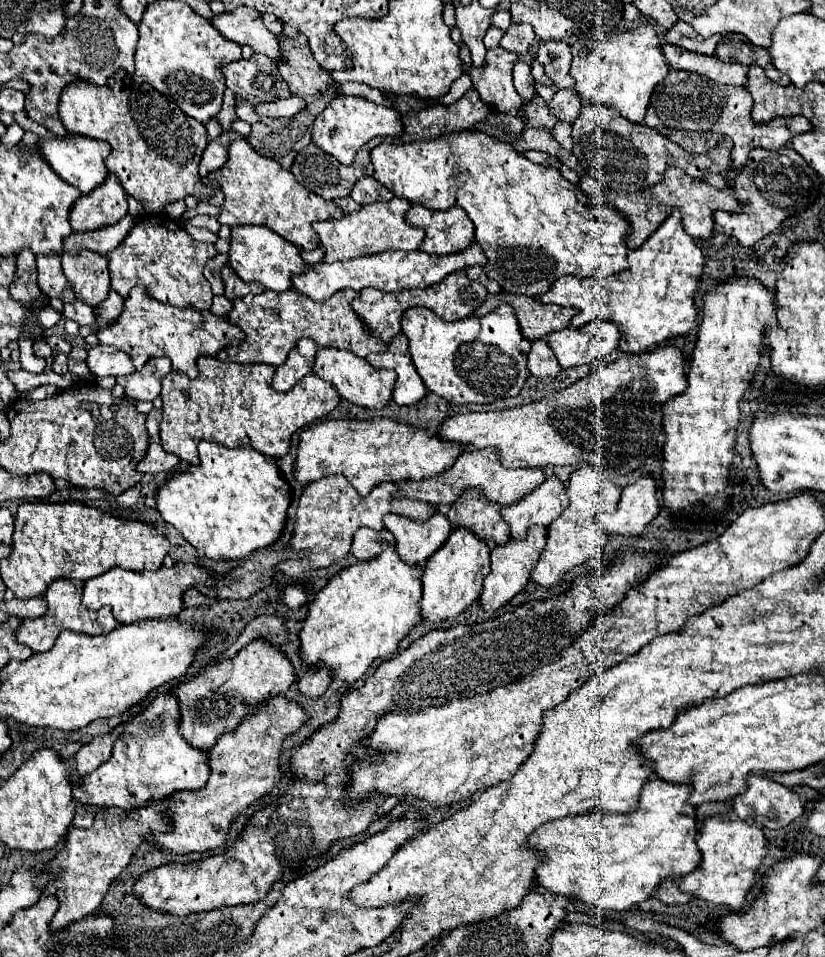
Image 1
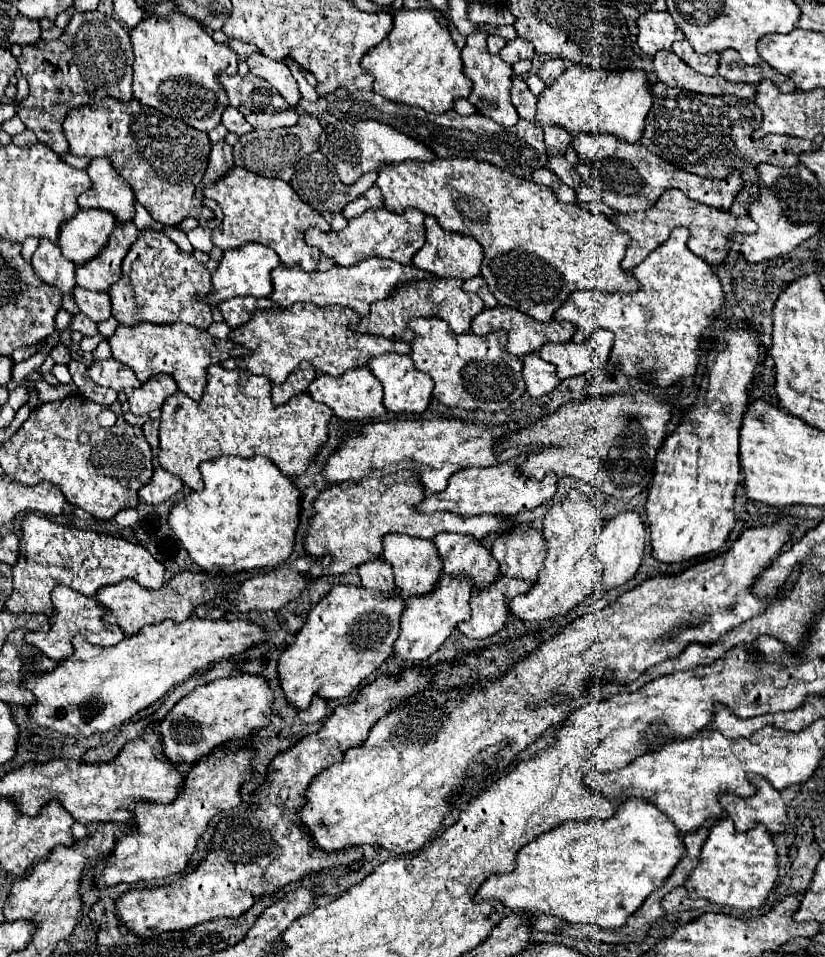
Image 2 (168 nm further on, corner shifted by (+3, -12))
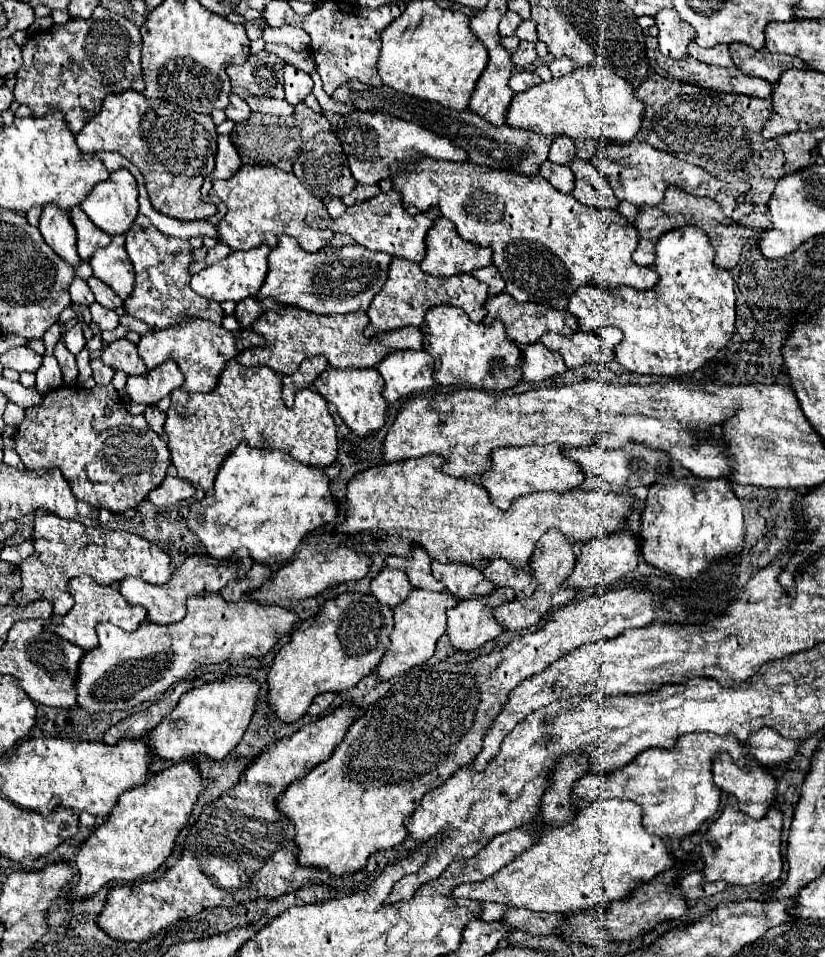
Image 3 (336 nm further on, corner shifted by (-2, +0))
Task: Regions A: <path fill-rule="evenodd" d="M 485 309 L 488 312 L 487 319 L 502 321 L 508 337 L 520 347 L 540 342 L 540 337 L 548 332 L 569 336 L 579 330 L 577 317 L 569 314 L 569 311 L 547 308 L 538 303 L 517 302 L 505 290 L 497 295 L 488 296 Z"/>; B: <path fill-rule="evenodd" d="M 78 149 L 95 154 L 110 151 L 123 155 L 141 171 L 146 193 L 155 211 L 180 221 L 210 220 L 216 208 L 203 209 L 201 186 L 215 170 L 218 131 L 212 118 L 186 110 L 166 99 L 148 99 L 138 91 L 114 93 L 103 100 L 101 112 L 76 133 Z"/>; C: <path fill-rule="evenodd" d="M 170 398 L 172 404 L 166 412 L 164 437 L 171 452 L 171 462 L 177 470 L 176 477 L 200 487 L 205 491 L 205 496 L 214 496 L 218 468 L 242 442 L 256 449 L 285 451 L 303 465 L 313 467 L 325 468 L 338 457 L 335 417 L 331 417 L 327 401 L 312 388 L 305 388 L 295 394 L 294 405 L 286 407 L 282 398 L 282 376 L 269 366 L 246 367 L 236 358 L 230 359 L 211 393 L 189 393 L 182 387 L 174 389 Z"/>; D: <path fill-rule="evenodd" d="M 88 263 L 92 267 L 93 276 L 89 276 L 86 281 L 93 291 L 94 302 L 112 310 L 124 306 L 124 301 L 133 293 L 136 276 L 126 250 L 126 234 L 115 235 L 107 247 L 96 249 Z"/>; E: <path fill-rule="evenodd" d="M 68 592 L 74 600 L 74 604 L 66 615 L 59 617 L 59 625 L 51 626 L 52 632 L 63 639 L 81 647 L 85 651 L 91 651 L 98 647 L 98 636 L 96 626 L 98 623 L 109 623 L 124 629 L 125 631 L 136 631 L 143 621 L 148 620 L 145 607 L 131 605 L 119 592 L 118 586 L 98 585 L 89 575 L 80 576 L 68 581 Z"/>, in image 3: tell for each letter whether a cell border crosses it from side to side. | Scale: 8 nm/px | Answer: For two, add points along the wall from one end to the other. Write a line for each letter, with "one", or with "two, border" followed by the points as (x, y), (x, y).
A: one
B: one
C: one
D: two, border (93, 276), (104, 282), (123, 302)
E: one

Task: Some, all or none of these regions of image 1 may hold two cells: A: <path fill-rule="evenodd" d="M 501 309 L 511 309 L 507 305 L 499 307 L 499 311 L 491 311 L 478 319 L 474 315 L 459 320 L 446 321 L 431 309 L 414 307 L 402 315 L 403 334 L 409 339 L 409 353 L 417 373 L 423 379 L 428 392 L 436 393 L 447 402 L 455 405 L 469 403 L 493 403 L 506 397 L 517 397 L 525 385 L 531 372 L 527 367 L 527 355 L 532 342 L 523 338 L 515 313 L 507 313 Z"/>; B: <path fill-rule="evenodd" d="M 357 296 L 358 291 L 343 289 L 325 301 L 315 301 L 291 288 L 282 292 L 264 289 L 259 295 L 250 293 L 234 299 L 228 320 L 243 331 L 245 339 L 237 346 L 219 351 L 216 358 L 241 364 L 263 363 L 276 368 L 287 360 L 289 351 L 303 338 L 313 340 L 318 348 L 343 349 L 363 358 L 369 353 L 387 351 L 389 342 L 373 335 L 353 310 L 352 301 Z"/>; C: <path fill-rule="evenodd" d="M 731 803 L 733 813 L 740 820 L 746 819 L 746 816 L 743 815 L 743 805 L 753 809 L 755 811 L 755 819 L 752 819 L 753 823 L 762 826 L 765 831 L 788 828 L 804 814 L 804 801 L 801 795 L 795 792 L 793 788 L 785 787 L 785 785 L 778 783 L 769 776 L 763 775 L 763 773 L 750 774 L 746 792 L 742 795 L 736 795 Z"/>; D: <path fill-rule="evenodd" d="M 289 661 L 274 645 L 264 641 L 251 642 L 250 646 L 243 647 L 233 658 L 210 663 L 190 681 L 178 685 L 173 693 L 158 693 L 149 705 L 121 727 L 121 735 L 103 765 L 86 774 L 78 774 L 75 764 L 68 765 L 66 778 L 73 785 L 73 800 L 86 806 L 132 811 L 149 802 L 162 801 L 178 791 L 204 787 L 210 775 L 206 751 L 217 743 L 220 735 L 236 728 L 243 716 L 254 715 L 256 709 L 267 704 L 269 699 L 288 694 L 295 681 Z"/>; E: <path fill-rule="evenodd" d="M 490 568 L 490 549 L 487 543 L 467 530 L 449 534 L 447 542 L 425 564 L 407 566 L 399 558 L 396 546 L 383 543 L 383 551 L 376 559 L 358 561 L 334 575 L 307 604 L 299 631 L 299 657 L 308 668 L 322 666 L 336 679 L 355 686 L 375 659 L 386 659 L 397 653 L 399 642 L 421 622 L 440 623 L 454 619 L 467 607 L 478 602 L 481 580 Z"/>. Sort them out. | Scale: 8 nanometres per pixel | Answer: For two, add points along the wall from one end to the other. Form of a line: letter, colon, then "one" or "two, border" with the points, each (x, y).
A: one
B: one
C: one
D: two, border (173, 693), (179, 710), (178, 732), (180, 736), (192, 746), (205, 752)
E: two, border (423, 565), (420, 577), (421, 596), (419, 604), (419, 617), (422, 621)

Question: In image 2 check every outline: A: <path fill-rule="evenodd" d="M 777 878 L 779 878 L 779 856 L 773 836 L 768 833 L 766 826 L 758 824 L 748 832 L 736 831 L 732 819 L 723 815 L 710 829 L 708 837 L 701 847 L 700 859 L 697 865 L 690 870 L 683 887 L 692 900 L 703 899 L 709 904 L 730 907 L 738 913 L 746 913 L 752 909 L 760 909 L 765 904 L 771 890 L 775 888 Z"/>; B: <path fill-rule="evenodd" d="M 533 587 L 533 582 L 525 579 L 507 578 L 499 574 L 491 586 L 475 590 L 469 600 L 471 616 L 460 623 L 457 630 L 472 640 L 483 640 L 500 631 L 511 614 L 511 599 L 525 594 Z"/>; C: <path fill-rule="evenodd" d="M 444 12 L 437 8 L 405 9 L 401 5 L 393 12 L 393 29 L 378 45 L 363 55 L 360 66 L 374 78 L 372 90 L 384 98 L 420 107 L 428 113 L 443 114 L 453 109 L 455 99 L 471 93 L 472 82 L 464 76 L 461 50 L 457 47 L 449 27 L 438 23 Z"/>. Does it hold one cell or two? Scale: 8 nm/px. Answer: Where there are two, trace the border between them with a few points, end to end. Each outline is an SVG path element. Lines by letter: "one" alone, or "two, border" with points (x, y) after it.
A: one
B: one
C: one

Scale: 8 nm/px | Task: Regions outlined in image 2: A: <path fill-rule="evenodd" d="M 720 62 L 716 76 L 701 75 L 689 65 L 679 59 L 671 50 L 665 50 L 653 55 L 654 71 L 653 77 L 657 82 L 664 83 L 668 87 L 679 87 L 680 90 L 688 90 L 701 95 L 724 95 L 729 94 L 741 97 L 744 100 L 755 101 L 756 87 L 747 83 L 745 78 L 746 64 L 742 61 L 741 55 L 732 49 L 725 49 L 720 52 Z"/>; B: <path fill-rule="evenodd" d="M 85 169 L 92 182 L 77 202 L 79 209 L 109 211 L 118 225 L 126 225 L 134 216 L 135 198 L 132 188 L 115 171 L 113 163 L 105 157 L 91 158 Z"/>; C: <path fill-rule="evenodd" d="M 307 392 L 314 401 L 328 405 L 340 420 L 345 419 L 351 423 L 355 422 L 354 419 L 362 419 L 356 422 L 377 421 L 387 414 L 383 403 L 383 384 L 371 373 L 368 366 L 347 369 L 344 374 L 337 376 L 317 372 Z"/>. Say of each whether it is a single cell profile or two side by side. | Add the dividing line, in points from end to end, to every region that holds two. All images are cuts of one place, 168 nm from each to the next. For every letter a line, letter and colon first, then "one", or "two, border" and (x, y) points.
A: two, border (717, 74), (732, 82), (745, 82)
B: one
C: one

